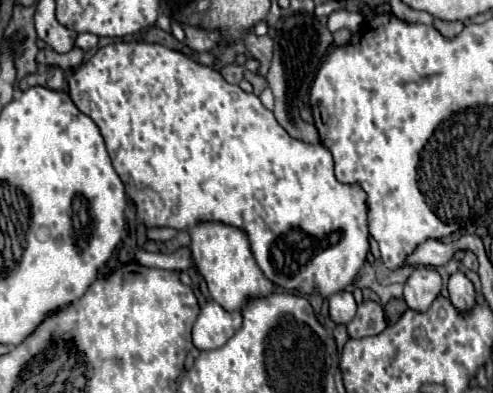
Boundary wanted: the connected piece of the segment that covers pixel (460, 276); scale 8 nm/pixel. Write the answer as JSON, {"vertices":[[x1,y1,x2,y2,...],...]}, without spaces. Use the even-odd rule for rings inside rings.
{"vertices":[[457,271,449,277,449,297,451,303,457,307,457,311,465,313,475,305,475,289,473,283,467,279,463,271]]}

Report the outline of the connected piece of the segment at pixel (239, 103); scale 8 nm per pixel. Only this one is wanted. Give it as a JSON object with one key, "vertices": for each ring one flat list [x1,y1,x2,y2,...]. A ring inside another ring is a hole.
{"vertices":[[115,42,113,45,101,47,87,63,83,63,71,77,69,77,69,95,73,103,89,115,97,127,101,129,101,135,105,139,109,157,113,161,115,171,125,183,125,191,129,199,137,207,137,217,147,227,173,227,173,229,189,229,191,225,199,221,221,221,227,225,235,225,243,231,247,231,253,255,257,259,257,265,269,277,273,283,281,285,287,291,297,291,301,295,309,295,319,291,321,295,329,297,333,293,339,293,353,285,361,265,367,259,369,253,369,205,367,195,357,183,341,183,335,177,333,171,333,157,323,145,311,145,297,139,291,139,283,127,279,127,273,111,265,109,257,95,245,93,239,85,229,85,219,71,211,67,203,67,189,59,187,55,179,51,171,51,163,45,151,45,146,42]]}

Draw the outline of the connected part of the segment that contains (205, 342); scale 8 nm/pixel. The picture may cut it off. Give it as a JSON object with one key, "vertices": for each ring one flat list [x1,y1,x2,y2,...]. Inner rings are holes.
{"vertices":[[207,301,193,323,193,345,199,351,221,347,239,327,241,311,225,311,219,303]]}

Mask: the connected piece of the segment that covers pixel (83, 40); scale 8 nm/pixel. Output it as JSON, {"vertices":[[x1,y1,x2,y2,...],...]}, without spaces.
{"vertices":[[81,33,77,39,75,39,75,45,83,51,89,51,97,45,97,35,91,35,91,33]]}

